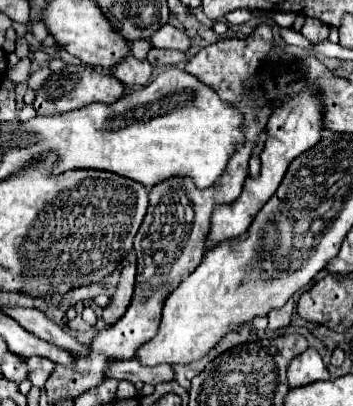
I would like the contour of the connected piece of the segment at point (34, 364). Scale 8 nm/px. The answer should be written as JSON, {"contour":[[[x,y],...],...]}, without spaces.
{"contour":[[[30,357],[30,359],[26,359],[26,363],[28,363],[28,369],[30,369],[28,379],[32,381],[32,385],[42,389],[56,365],[50,359],[44,359],[44,357]]]}

